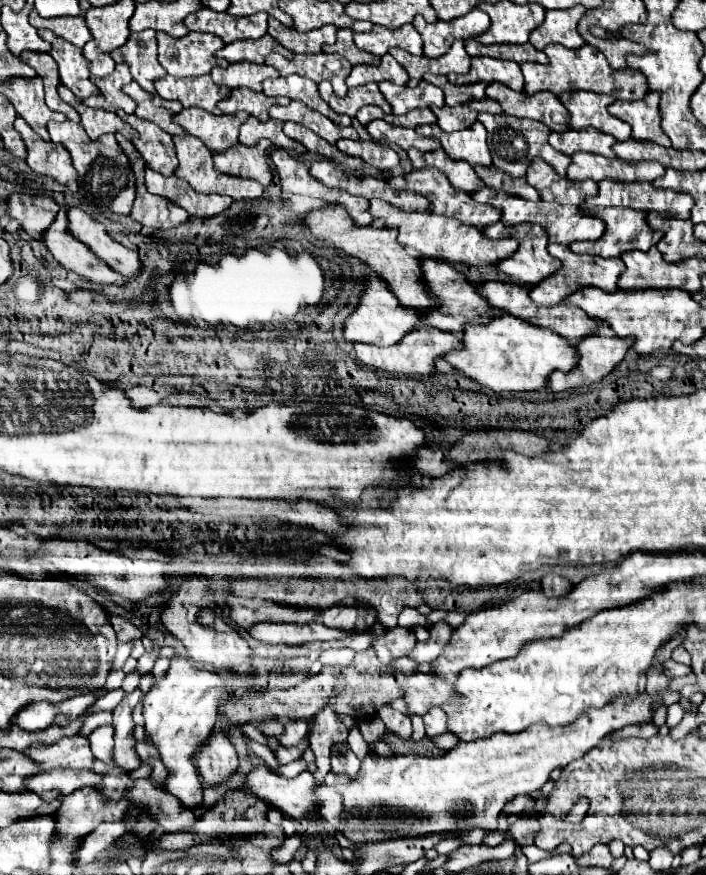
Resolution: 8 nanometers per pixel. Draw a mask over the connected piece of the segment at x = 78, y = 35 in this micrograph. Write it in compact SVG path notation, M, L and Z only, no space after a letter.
M36 11L30 13L30 23L36 29L50 29L54 31L58 37L70 41L76 47L84 47L90 39L92 33L86 27L84 15L76 15L76 17L52 17L52 19L42 19Z

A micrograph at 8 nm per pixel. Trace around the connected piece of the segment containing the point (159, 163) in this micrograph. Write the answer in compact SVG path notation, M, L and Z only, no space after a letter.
M118 111L118 117L140 133L138 141L134 141L134 147L146 161L146 167L164 177L172 175L178 163L172 137L166 131L160 131L160 127L156 127L154 123L138 119L136 115L126 115L124 111Z

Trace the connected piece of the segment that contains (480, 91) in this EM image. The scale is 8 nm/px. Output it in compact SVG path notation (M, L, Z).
M428 73L424 75L424 81L440 87L444 91L444 99L446 99L446 105L462 105L462 103L468 103L468 101L476 101L476 99L484 99L484 89L486 89L486 83L470 83L470 85L454 85L450 83L444 75L434 75L434 73Z

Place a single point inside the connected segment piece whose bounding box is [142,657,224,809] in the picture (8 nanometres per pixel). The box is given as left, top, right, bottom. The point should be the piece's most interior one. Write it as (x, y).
(180, 712)

